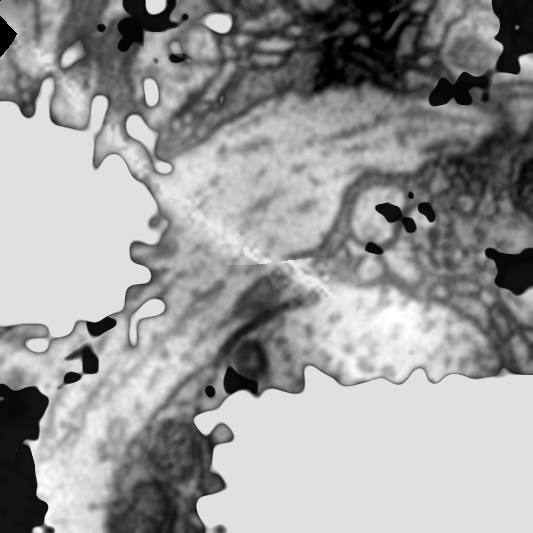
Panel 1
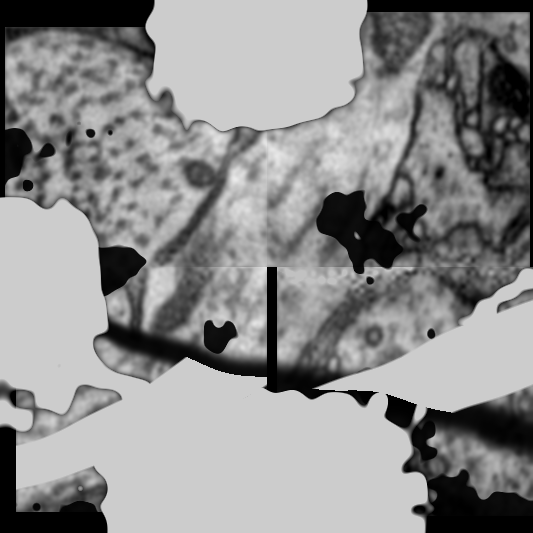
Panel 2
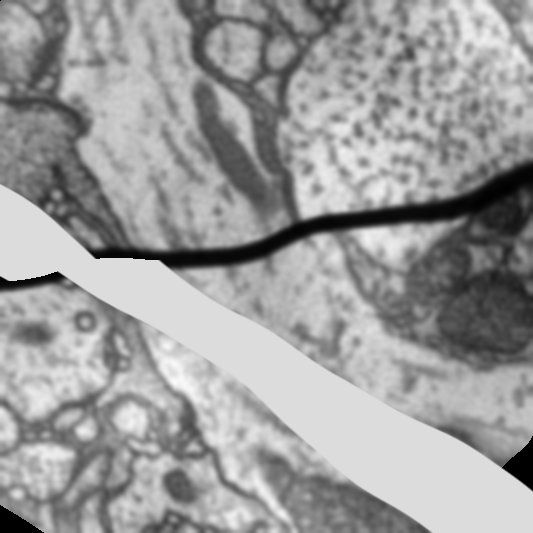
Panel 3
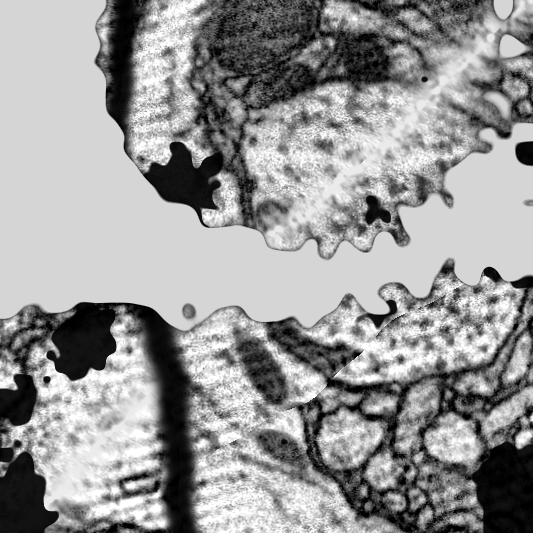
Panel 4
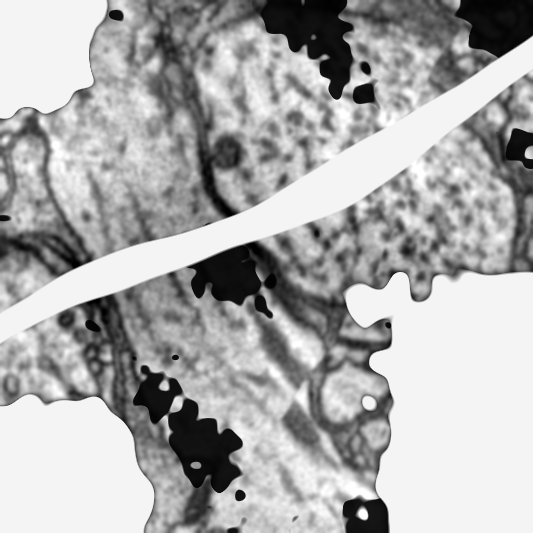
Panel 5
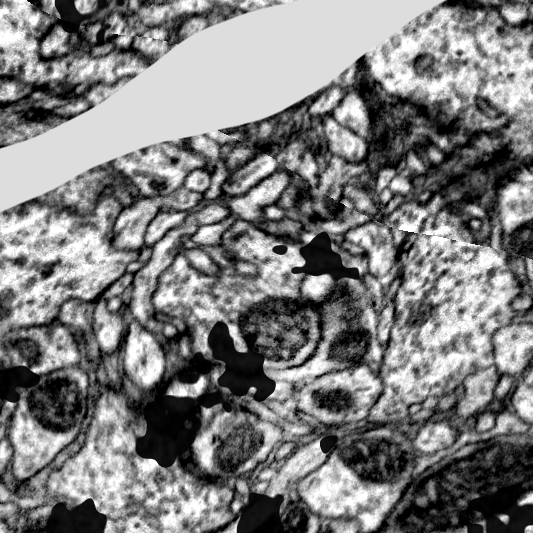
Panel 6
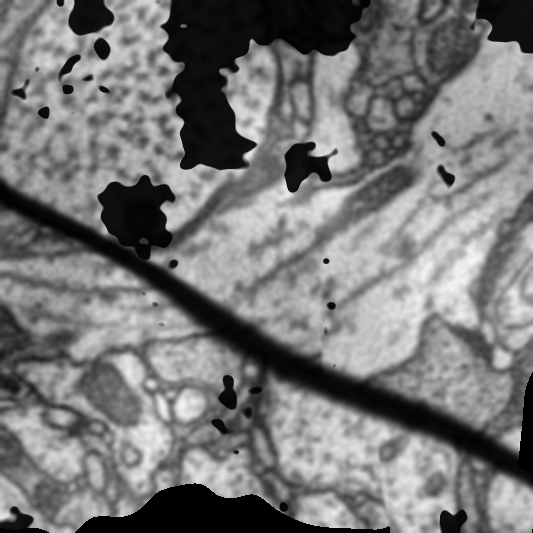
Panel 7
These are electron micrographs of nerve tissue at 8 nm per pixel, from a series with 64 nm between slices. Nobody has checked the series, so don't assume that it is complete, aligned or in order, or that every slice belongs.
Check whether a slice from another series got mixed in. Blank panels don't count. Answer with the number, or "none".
6

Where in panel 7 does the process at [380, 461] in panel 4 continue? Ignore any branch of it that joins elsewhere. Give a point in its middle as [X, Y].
[381, 118]

